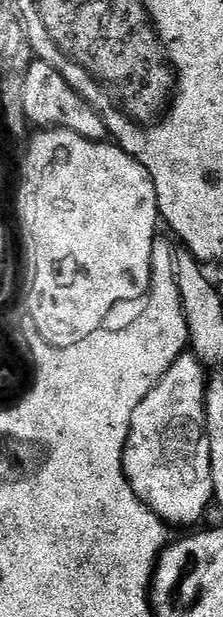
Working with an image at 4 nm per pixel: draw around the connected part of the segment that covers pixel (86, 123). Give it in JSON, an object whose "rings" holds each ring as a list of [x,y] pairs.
{"rings":[[[33,60],[30,64],[26,84],[22,84],[22,108],[33,127],[78,132],[78,136],[91,142],[102,142],[109,137],[107,126],[92,105],[49,62]]]}

